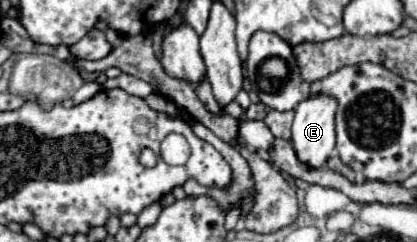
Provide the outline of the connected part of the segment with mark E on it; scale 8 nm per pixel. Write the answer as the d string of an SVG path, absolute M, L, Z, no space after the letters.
M309 96L303 102L299 102L295 110L295 120L293 120L293 138L291 144L295 148L297 158L311 166L319 168L327 162L327 158L335 150L335 110L337 110L337 98L335 96Z

